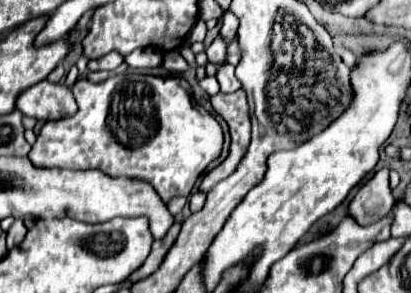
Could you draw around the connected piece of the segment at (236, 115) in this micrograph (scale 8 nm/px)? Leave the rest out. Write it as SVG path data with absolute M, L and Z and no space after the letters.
M239 89L235 93L227 93L227 95L217 93L211 97L211 105L215 109L215 113L221 115L229 125L231 151L229 151L229 157L223 161L223 165L215 167L213 171L209 171L203 177L203 183L201 183L203 191L211 191L219 181L229 177L237 169L237 165L243 159L243 155L247 153L247 147L251 141L249 105L247 105L243 89Z

